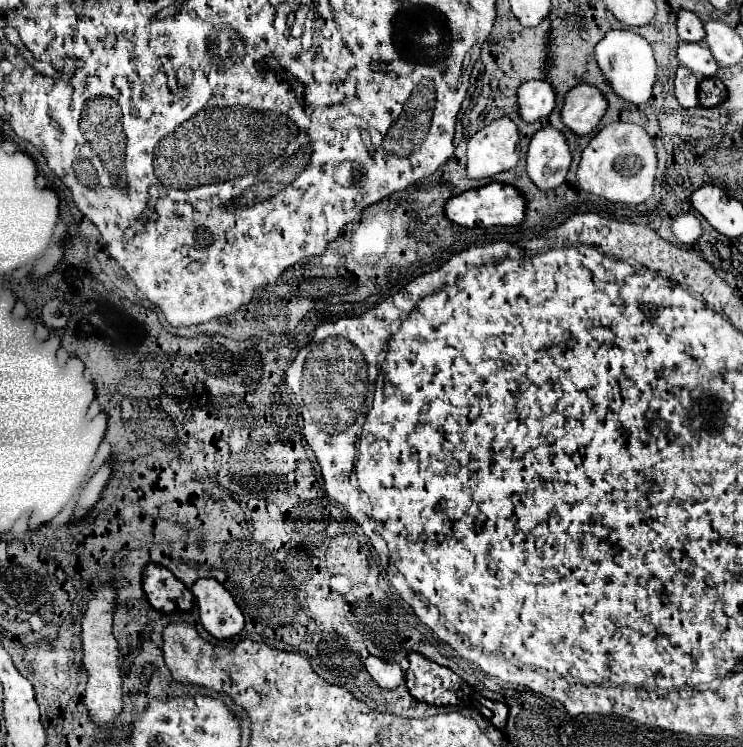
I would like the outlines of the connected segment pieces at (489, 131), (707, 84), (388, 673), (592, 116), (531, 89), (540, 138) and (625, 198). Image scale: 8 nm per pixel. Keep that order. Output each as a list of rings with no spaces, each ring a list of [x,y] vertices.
[[[509,118],[481,128],[467,148],[467,178],[483,180],[511,170],[519,160],[519,130]]]
[[[703,78],[699,82],[699,104],[713,108],[727,98],[727,90],[719,78]]]
[[[367,656],[365,658],[365,668],[373,676],[373,680],[381,688],[387,688],[387,690],[393,690],[403,680],[403,672],[401,672],[401,666],[397,662],[385,662],[377,656]]]
[[[579,84],[565,94],[561,120],[571,132],[575,132],[577,136],[583,136],[597,128],[605,110],[607,110],[605,96],[593,86]]]
[[[529,80],[517,90],[517,106],[525,122],[537,122],[547,118],[555,108],[555,92],[545,80]]]
[[[543,126],[529,142],[527,150],[527,176],[539,190],[553,190],[565,182],[571,164],[571,152],[565,136]]]
[[[631,122],[605,124],[587,144],[577,166],[577,184],[591,194],[597,194],[609,202],[639,204],[653,194],[653,180],[657,170],[655,144],[649,134]]]

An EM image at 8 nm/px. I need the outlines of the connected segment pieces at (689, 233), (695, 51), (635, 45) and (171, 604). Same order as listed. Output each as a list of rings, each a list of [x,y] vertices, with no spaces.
[[[683,214],[677,216],[671,224],[671,232],[675,234],[675,238],[683,244],[695,244],[697,238],[701,236],[701,224],[695,216],[691,214]]]
[[[681,42],[677,46],[677,60],[681,66],[689,68],[699,80],[703,76],[715,76],[717,72],[717,62],[707,50],[705,44],[691,44],[691,42]]]
[[[611,30],[603,40],[597,42],[595,46],[595,60],[597,66],[601,68],[605,80],[609,82],[611,90],[631,102],[631,104],[643,104],[651,98],[651,88],[655,84],[655,58],[653,58],[653,48],[645,38],[639,34],[633,34],[631,30]]]
[[[149,562],[143,570],[143,590],[149,604],[159,612],[189,610],[193,606],[193,594],[181,580],[177,580],[165,566]]]

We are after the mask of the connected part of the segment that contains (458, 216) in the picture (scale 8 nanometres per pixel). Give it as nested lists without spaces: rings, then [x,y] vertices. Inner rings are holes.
[[[491,182],[487,186],[475,188],[475,190],[467,190],[459,196],[453,196],[447,200],[445,208],[445,216],[463,228],[477,228],[477,226],[517,226],[519,222],[523,222],[525,216],[525,200],[519,194],[517,188],[509,186],[509,184],[499,184],[499,182]]]

